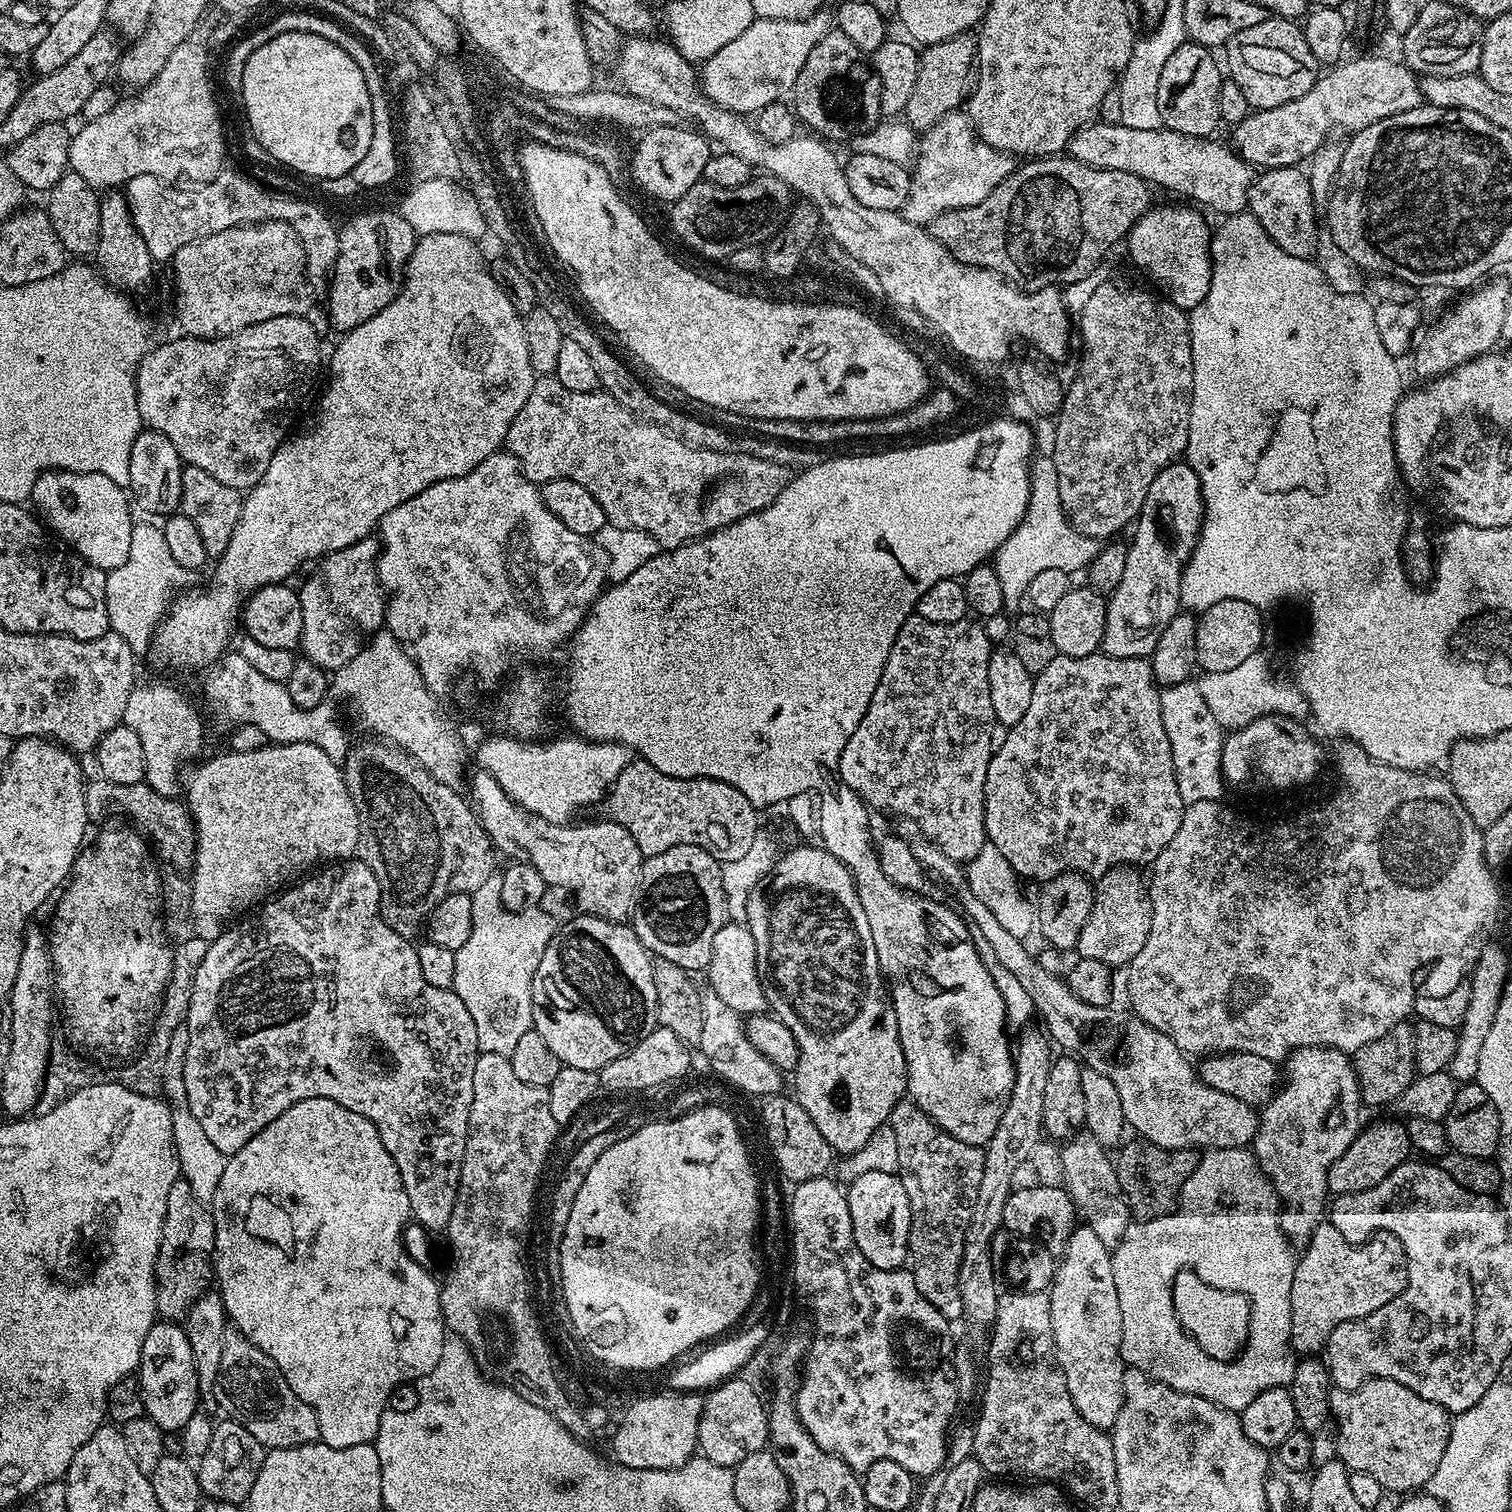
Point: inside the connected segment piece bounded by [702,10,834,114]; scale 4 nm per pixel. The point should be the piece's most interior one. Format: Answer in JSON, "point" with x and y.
{"point":[756,70]}

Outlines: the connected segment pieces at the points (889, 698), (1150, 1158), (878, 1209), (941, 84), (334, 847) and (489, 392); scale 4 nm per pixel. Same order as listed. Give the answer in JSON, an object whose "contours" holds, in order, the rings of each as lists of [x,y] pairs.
{"contours":[[[[915,614],[898,630],[898,638],[894,638],[894,646],[890,646],[890,658],[886,658],[886,666],[882,670],[882,678],[878,682],[878,690],[874,690],[874,698],[870,698],[870,706],[858,722],[858,730],[850,734],[850,742],[846,742],[846,750],[842,750],[838,778],[849,788],[860,795],[869,809],[877,808],[880,812],[889,812],[892,816],[901,816],[909,820],[920,831],[919,835],[930,843],[936,844],[946,858],[957,862],[973,860],[986,843],[984,834],[984,787],[986,786],[986,770],[990,766],[990,732],[996,726],[994,705],[990,703],[990,654],[994,643],[988,632],[975,619],[965,618],[953,624],[931,624]]],[[[1139,1138],[1125,1139],[1118,1151],[1114,1164],[1117,1180],[1131,1215],[1140,1222],[1169,1215],[1177,1207],[1184,1182],[1196,1168],[1197,1153],[1187,1148],[1154,1146]]],[[[884,1174],[884,1186],[854,1186],[849,1183],[846,1195],[850,1206],[854,1242],[858,1242],[858,1250],[862,1250],[862,1254],[874,1266],[904,1268],[910,1256],[908,1235],[912,1215],[910,1198],[906,1198],[906,1190],[899,1175]]],[[[963,32],[946,38],[937,44],[927,45],[920,52],[918,78],[910,102],[906,102],[902,116],[909,128],[927,130],[933,128],[946,114],[967,105],[976,88],[978,75],[978,40],[972,32]]],[[[269,742],[264,748],[252,750],[249,753],[226,750],[221,756],[212,754],[207,763],[207,767],[201,768],[201,771],[196,771],[195,774],[191,775],[190,785],[192,807],[194,807],[197,820],[200,822],[199,875],[196,877],[195,907],[190,911],[190,917],[194,928],[198,930],[198,934],[208,941],[218,939],[229,925],[239,921],[249,910],[255,909],[261,901],[271,897],[281,886],[287,885],[289,883],[287,880],[290,879],[291,876],[297,875],[296,877],[299,877],[301,874],[312,870],[307,870],[307,868],[312,868],[315,864],[322,863],[323,860],[343,862],[357,855],[360,847],[360,819],[358,818],[358,810],[354,806],[352,795],[344,781],[341,765],[331,761],[326,751],[319,749],[318,746],[308,745],[306,742],[296,742],[294,744]]],[[[456,234],[420,236],[412,251],[412,257],[408,259],[400,293],[386,307],[378,310],[374,318],[362,322],[362,326],[354,326],[339,339],[340,345],[332,352],[332,381],[320,400],[320,417],[317,418],[316,425],[301,436],[293,435],[285,440],[274,454],[274,458],[270,458],[270,466],[266,466],[266,474],[262,474],[260,483],[255,484],[244,496],[242,514],[230,540],[230,546],[215,561],[216,577],[213,578],[212,585],[205,592],[185,591],[177,595],[172,601],[168,615],[156,628],[150,656],[162,667],[177,668],[180,672],[188,672],[191,668],[211,669],[229,651],[228,643],[232,640],[236,620],[238,624],[242,616],[242,602],[247,601],[253,592],[265,588],[267,584],[285,583],[289,579],[287,576],[294,575],[307,560],[319,561],[332,552],[354,546],[358,541],[373,535],[379,529],[382,517],[390,514],[394,506],[402,506],[402,502],[414,498],[414,494],[422,494],[422,490],[426,490],[426,486],[434,486],[434,482],[470,474],[474,466],[501,451],[505,447],[514,418],[518,418],[518,410],[526,406],[526,398],[530,398],[530,390],[538,378],[530,366],[530,350],[526,350],[524,316],[514,310],[510,298],[502,294],[502,286],[494,282],[492,269],[481,256],[479,247],[473,241]]]]}

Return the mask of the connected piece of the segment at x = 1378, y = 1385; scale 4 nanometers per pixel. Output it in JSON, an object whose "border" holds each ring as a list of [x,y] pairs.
{"border":[[[1378,1379],[1367,1380],[1354,1390],[1333,1387],[1330,1406],[1336,1425],[1336,1454],[1350,1473],[1370,1474],[1388,1494],[1415,1493],[1434,1478],[1452,1429],[1453,1417],[1445,1408],[1426,1402],[1402,1382]]]}

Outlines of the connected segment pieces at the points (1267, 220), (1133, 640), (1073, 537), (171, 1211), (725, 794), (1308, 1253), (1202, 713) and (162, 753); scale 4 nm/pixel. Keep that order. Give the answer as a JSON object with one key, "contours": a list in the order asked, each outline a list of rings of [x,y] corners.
{"contours":[[[[1303,167],[1270,168],[1261,171],[1255,177],[1248,191],[1247,211],[1258,218],[1262,230],[1270,234],[1270,238],[1286,254],[1294,254],[1294,258],[1303,260],[1315,257],[1316,243],[1320,240],[1320,232],[1316,229],[1316,212],[1318,206],[1310,194],[1308,173]]],[[[1187,462],[1168,464],[1158,474],[1158,478],[1150,482],[1150,490],[1146,490],[1146,502],[1134,521],[1136,533],[1132,536],[1132,544],[1127,545],[1126,571],[1122,573],[1122,582],[1118,582],[1118,586],[1107,597],[1103,655],[1110,656],[1113,660],[1139,660],[1151,657],[1162,632],[1181,611],[1180,579],[1184,576],[1185,564],[1196,548],[1196,540],[1200,536],[1202,525],[1204,499],[1198,474],[1194,474],[1194,470]]],[[[1037,455],[1032,464],[1032,493],[1028,503],[1028,513],[1024,520],[1006,538],[1006,542],[994,557],[994,567],[998,582],[1002,582],[1002,598],[1005,609],[1016,608],[1025,599],[1034,574],[1042,570],[1062,570],[1069,574],[1087,569],[1092,557],[1098,552],[1097,541],[1084,536],[1064,517],[1062,502],[1058,494],[1058,474],[1051,455]]],[[[181,1178],[170,1186],[166,1214],[160,1235],[160,1255],[156,1257],[156,1311],[165,1321],[180,1322],[184,1315],[214,1284],[216,1231],[209,1205],[194,1194]]],[[[639,758],[629,759],[628,764],[618,774],[611,788],[608,789],[606,805],[608,804],[607,819],[615,824],[626,826],[638,842],[638,850],[645,856],[662,854],[662,850],[670,850],[670,846],[698,846],[706,850],[718,861],[740,858],[754,843],[754,838],[761,831],[762,825],[756,821],[758,809],[734,786],[730,786],[721,780],[711,780],[710,778],[674,778],[670,774],[662,774],[650,762]]],[[[1331,1222],[1317,1226],[1314,1234],[1303,1245],[1294,1270],[1294,1282],[1290,1286],[1290,1330],[1292,1331],[1292,1351],[1297,1354],[1320,1354],[1328,1347],[1334,1326],[1347,1320],[1357,1320],[1374,1310],[1382,1310],[1386,1302],[1394,1302],[1408,1285],[1408,1259],[1402,1242],[1389,1232],[1377,1232],[1363,1244],[1351,1244]]],[[[1189,680],[1165,687],[1161,691],[1160,705],[1162,724],[1174,755],[1178,794],[1184,804],[1187,806],[1193,802],[1220,800],[1224,788],[1226,789],[1224,771],[1221,768],[1224,730],[1212,716],[1197,683]]],[[[139,683],[127,699],[123,725],[140,737],[144,753],[148,756],[150,780],[162,792],[172,792],[174,772],[180,760],[204,748],[204,724],[199,712],[187,698],[168,684]]]]}

